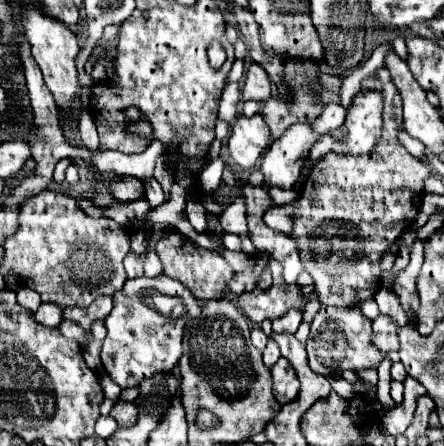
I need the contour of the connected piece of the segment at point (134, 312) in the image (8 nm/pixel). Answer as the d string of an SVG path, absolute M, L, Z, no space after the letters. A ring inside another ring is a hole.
M166 275L152 277L152 279L128 279L120 291L114 293L114 309L104 319L106 325L106 337L102 341L100 359L106 369L106 373L112 377L114 383L118 383L122 389L126 387L138 387L142 377L148 377L156 371L168 371L178 365L178 359L182 357L182 335L184 335L184 319L176 319L170 315L160 313L156 307L152 307L146 301L146 295L180 295L180 303L186 307L188 315L196 315L200 319L202 305L200 301L176 279L170 279Z

